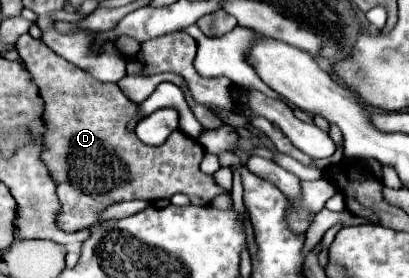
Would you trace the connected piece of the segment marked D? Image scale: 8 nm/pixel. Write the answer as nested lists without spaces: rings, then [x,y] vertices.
[[[22,35],[16,41],[16,51],[42,89],[44,119],[48,125],[42,161],[56,181],[60,201],[56,223],[62,231],[88,229],[100,219],[106,207],[120,201],[160,201],[170,199],[174,193],[184,193],[194,205],[210,205],[216,195],[225,193],[213,176],[200,171],[204,149],[198,141],[182,131],[174,131],[164,145],[146,147],[128,131],[128,123],[138,115],[138,107],[116,83],[94,79],[30,35]]]

